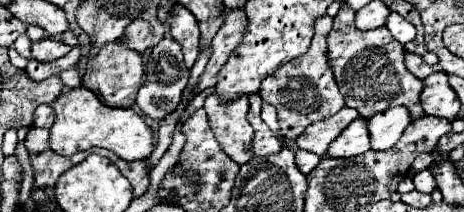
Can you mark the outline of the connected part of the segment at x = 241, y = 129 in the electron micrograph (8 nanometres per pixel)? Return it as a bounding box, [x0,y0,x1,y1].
[205,93,253,165]

